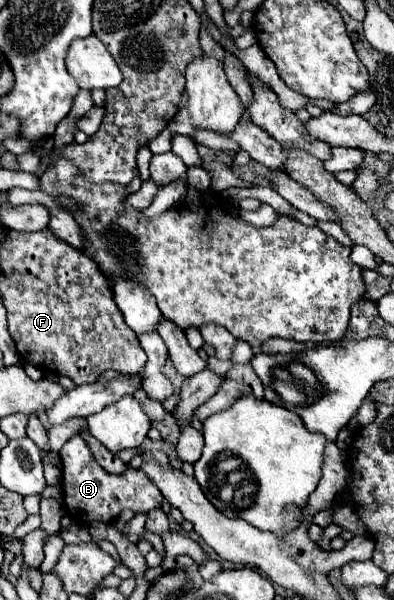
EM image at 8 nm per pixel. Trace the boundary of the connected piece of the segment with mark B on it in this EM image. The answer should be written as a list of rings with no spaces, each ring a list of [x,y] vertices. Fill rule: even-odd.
[[[74,435],[66,445],[60,449],[62,459],[62,491],[68,517],[78,525],[88,525],[92,521],[112,523],[124,509],[132,509],[134,513],[146,513],[162,505],[162,495],[158,487],[148,479],[148,475],[140,469],[126,467],[124,473],[114,475],[104,471],[94,455],[90,453],[88,445],[80,435]]]

